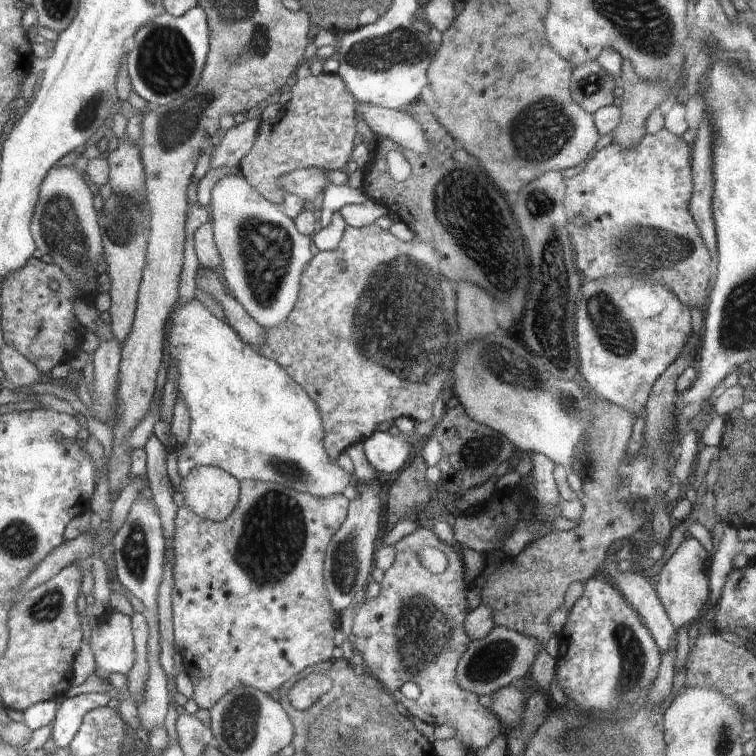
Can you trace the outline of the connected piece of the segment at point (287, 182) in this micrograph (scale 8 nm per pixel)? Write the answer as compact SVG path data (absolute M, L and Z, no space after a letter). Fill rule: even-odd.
M305 168L282 175L277 183L286 193L312 201L317 194L322 192L323 184L328 181L323 174L315 172L311 168Z

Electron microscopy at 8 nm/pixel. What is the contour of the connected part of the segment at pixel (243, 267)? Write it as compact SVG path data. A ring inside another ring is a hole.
M229 172L222 173L211 190L211 208L213 239L221 258L222 274L228 290L261 327L275 327L284 323L300 296L301 278L304 276L302 268L313 257L310 235L303 235L280 207L271 203L242 175L232 177Z

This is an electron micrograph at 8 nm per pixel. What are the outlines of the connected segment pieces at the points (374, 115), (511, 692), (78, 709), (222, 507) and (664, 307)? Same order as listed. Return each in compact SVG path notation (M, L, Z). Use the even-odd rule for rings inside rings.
M359 103L355 106L355 116L362 119L374 135L393 140L402 149L422 154L433 148L434 144L428 145L424 138L424 126L414 120L406 110Z
M512 683L499 688L492 696L490 709L511 728L521 719L525 704L522 704L523 696L520 690Z
M84 693L66 697L55 710L52 724L52 740L56 749L68 747L78 732L83 716L91 710L106 706L111 696L106 693Z
M204 465L188 473L181 480L181 488L177 488L175 492L180 502L191 507L193 513L202 518L203 523L212 523L224 521L236 508L240 500L241 482L221 468Z
M611 275L603 279L587 280L582 285L582 300L578 303L577 326L583 384L590 390L590 394L604 397L629 410L634 420L648 404L653 386L660 380L661 374L681 356L685 342L692 332L690 310L677 295L661 284L630 275Z

